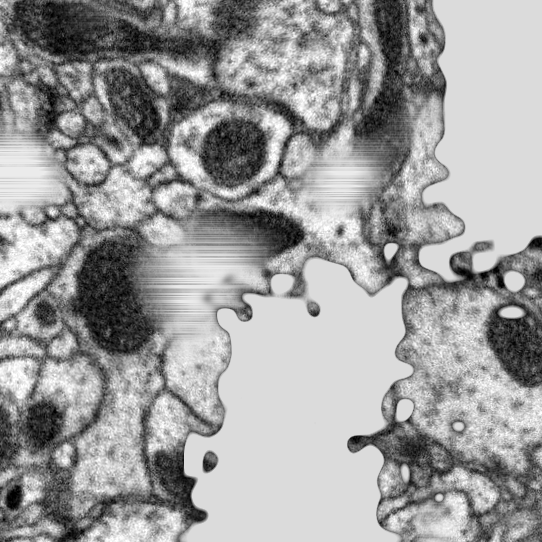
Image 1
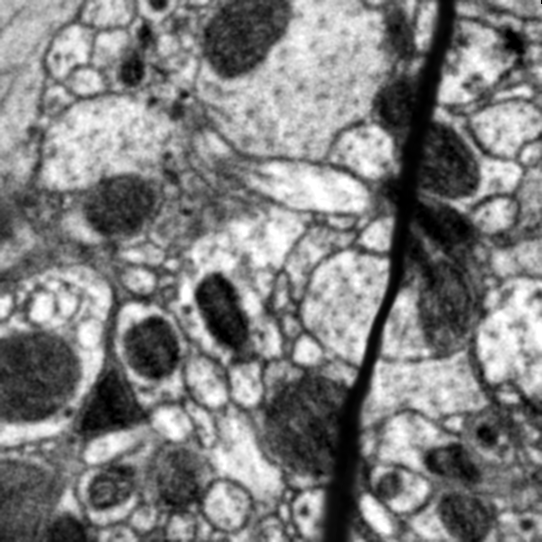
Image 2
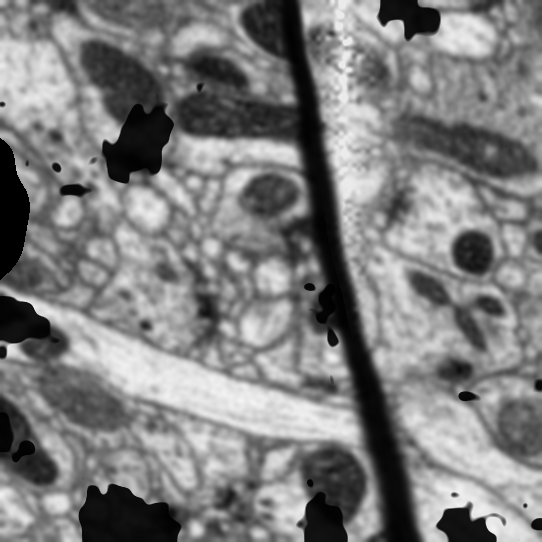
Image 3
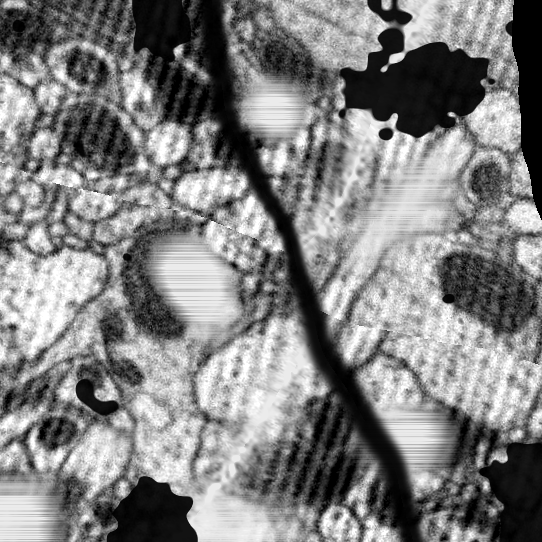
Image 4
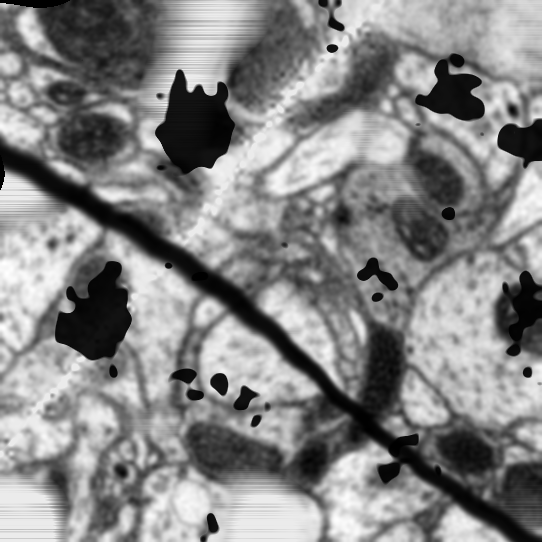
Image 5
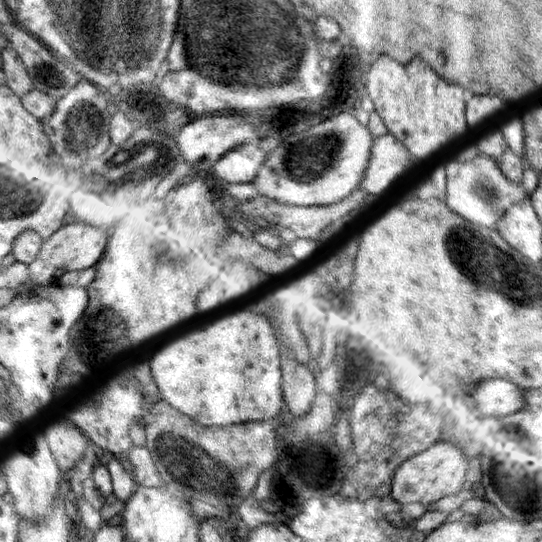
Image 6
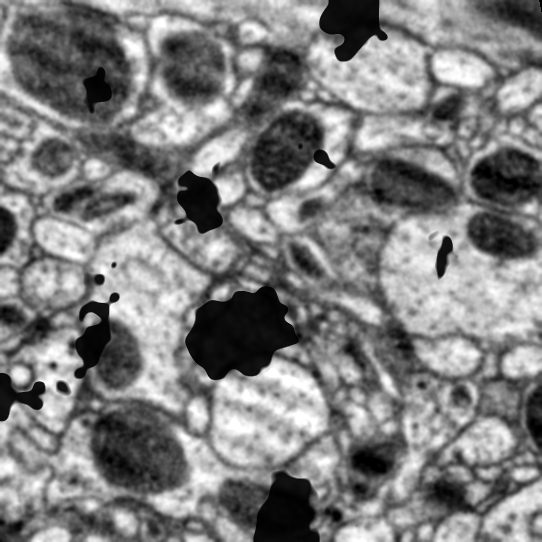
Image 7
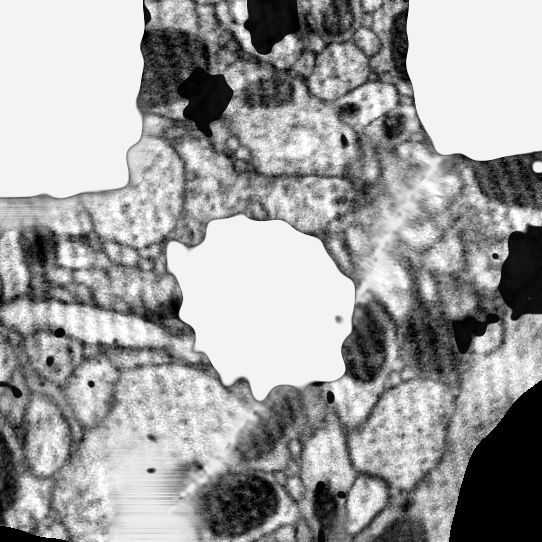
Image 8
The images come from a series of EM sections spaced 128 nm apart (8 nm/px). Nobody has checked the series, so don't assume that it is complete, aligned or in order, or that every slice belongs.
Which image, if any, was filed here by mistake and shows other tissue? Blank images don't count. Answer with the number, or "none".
3

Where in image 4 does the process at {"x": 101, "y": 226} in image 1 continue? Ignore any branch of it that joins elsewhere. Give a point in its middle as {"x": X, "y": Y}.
{"x": 146, "y": 197}

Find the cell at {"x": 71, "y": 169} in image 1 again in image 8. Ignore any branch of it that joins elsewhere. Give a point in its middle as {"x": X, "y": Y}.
{"x": 340, "y": 70}

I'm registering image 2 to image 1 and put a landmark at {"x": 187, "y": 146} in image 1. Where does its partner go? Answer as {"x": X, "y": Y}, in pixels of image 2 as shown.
{"x": 158, "y": 403}

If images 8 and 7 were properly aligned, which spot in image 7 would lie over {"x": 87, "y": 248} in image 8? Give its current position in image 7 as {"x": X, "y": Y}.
{"x": 350, "y": 425}

